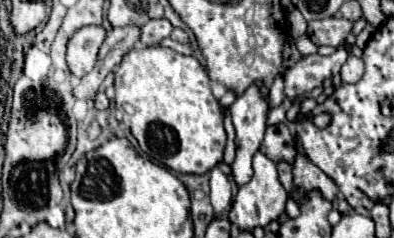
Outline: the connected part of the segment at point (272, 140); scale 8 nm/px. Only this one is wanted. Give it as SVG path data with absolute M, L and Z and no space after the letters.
M279 123L279 125L267 127L265 141L263 141L259 151L265 153L275 163L285 161L285 163L293 165L295 157L297 157L297 149L293 145L293 135L289 131L289 125L287 123Z

